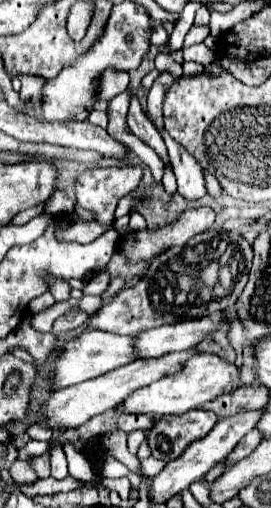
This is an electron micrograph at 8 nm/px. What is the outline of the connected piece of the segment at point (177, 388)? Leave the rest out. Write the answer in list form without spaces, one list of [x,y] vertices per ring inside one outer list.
[[[200,354],[200,356],[190,358],[190,362],[186,362],[186,368],[182,368],[182,372],[174,376],[166,376],[130,394],[130,398],[126,398],[126,402],[120,408],[124,412],[144,412],[144,414],[156,414],[156,416],[178,414],[180,416],[190,410],[202,408],[204,404],[212,402],[218,396],[232,394],[236,388],[242,386],[240,374],[242,370],[234,362],[228,362],[226,358],[218,354]]]

